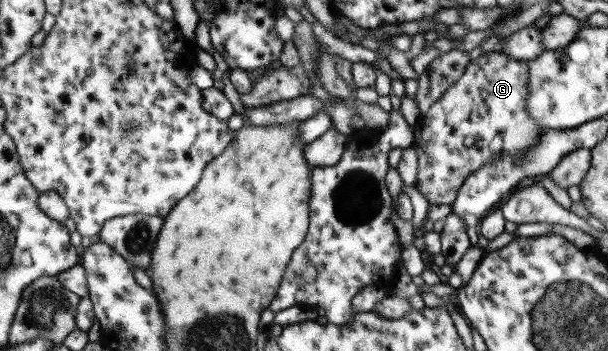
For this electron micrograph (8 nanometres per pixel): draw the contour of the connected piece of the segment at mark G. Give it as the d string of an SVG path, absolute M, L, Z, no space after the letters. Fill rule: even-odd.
M483 52L477 59L472 60L464 76L454 82L427 113L419 116L415 124L415 140L412 146L418 154L417 189L429 204L453 206L465 179L472 172L499 157L501 153L515 157L518 161L543 132L542 128L529 118L524 108L524 98L528 93L527 74L527 62L517 61L503 52Z

